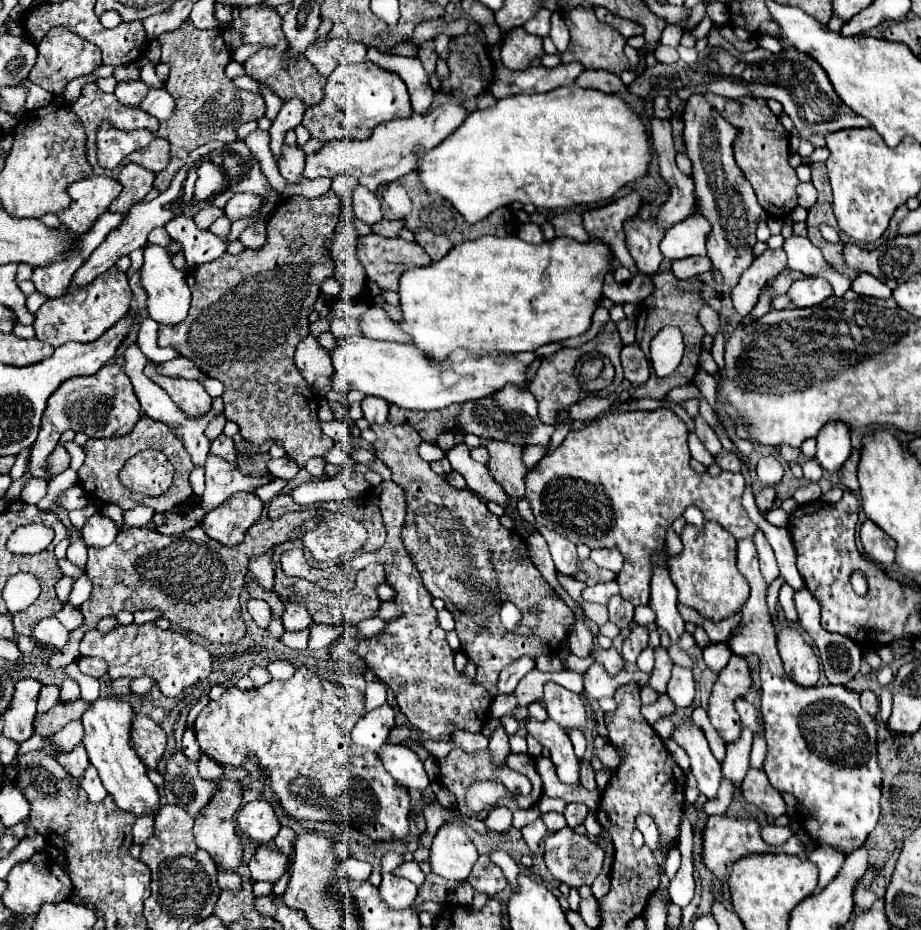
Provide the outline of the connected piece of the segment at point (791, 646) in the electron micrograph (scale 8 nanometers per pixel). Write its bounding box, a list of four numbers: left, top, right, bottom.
[778,627,820,687]

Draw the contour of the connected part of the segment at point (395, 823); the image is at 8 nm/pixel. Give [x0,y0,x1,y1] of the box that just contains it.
[194,667,410,841]

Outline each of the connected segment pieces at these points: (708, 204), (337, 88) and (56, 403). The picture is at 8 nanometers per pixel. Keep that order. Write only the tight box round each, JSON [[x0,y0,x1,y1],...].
[[684,95,766,289],[302,61,412,143],[30,363,138,481]]

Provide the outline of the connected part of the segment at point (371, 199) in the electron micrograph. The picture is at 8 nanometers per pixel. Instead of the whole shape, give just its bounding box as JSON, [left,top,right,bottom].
[352,185,382,225]

